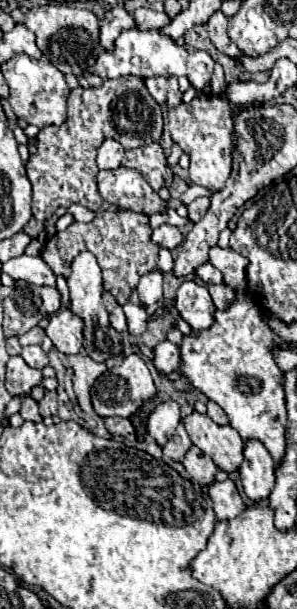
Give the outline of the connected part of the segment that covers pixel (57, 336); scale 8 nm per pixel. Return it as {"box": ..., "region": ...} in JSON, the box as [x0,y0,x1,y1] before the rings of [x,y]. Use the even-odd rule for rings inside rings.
{"box":[46,309,82,355],"region":[[[60,309],[46,327],[46,335],[52,339],[54,347],[66,355],[80,353],[82,349],[82,319],[78,319],[70,309]]]}

